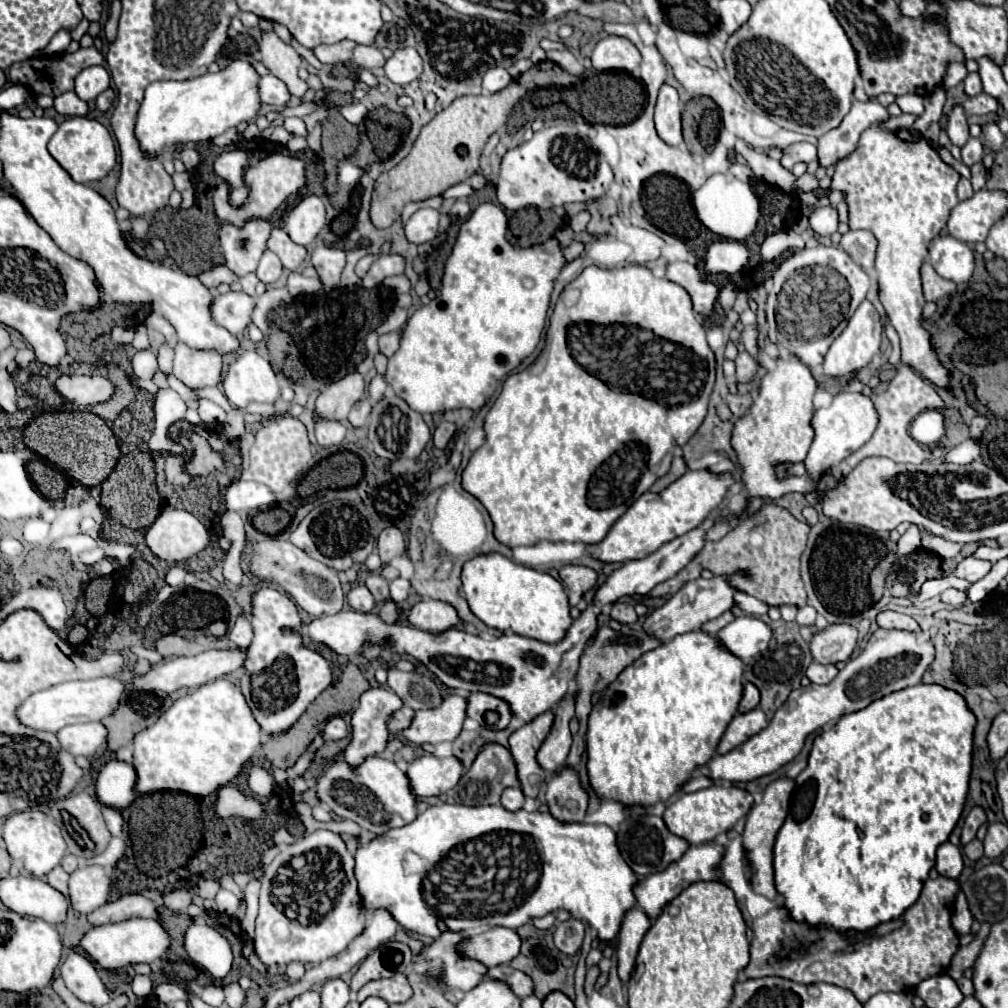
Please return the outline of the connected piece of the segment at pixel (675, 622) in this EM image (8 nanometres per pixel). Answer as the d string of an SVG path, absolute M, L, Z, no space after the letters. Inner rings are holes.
M717 575L711 579L699 577L695 581L689 581L671 599L667 599L661 607L657 607L651 615L647 615L647 619L643 623L643 631L659 641L669 641L675 635L681 635L687 631L697 631L697 629L701 629L701 625L705 621L715 619L721 613L729 611L735 605L733 603L735 593L737 593L737 589L729 583L729 575Z

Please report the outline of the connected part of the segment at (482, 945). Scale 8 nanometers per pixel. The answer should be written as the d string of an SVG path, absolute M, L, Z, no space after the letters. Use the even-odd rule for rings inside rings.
M491 927L461 943L461 953L479 959L487 967L511 963L521 951L521 937L509 927Z

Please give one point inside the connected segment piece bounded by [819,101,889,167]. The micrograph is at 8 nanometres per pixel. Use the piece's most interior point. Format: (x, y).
(836, 144)

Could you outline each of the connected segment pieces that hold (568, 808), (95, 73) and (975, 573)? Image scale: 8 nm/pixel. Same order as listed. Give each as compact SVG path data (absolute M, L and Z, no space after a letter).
M563 765L561 773L549 777L545 799L551 815L559 821L583 821L589 803L589 795L581 787L579 773L569 765Z
M95 65L89 69L83 69L77 77L75 77L75 93L83 99L83 101L95 101L95 97L103 91L109 89L111 77L105 71L105 67Z
M967 557L967 559L963 559L963 561L957 565L955 575L957 575L957 577L963 577L963 579L967 579L967 581L971 581L971 583L975 583L975 581L983 579L983 577L991 571L991 567L993 567L991 561Z

